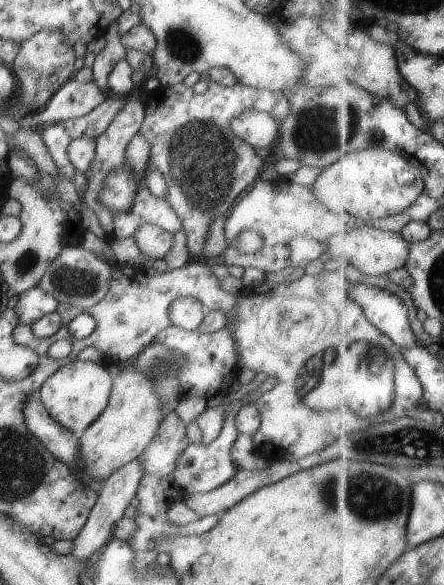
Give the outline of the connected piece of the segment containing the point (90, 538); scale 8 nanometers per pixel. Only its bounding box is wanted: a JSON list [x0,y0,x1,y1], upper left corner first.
[72,456,145,560]

